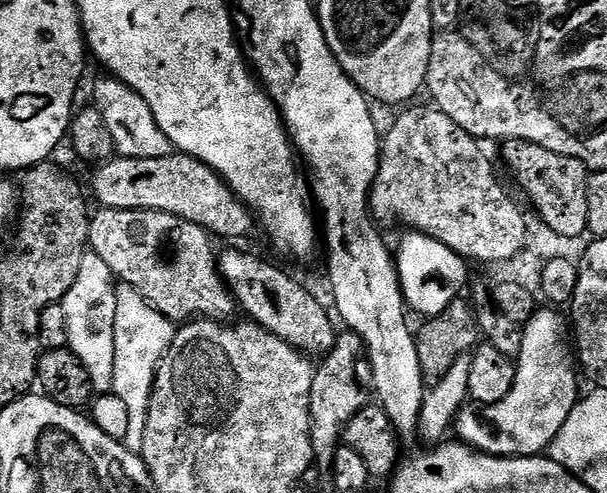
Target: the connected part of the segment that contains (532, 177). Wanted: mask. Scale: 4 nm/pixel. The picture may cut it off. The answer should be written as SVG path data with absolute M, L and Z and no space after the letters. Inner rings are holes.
M506 140L500 145L501 160L507 171L513 175L513 180L525 191L527 199L533 203L532 211L537 214L556 234L564 237L574 237L589 230L587 226L587 182L590 169L586 168L579 158L567 158L563 154L555 154L551 150L543 150L543 146L532 144L526 140Z

